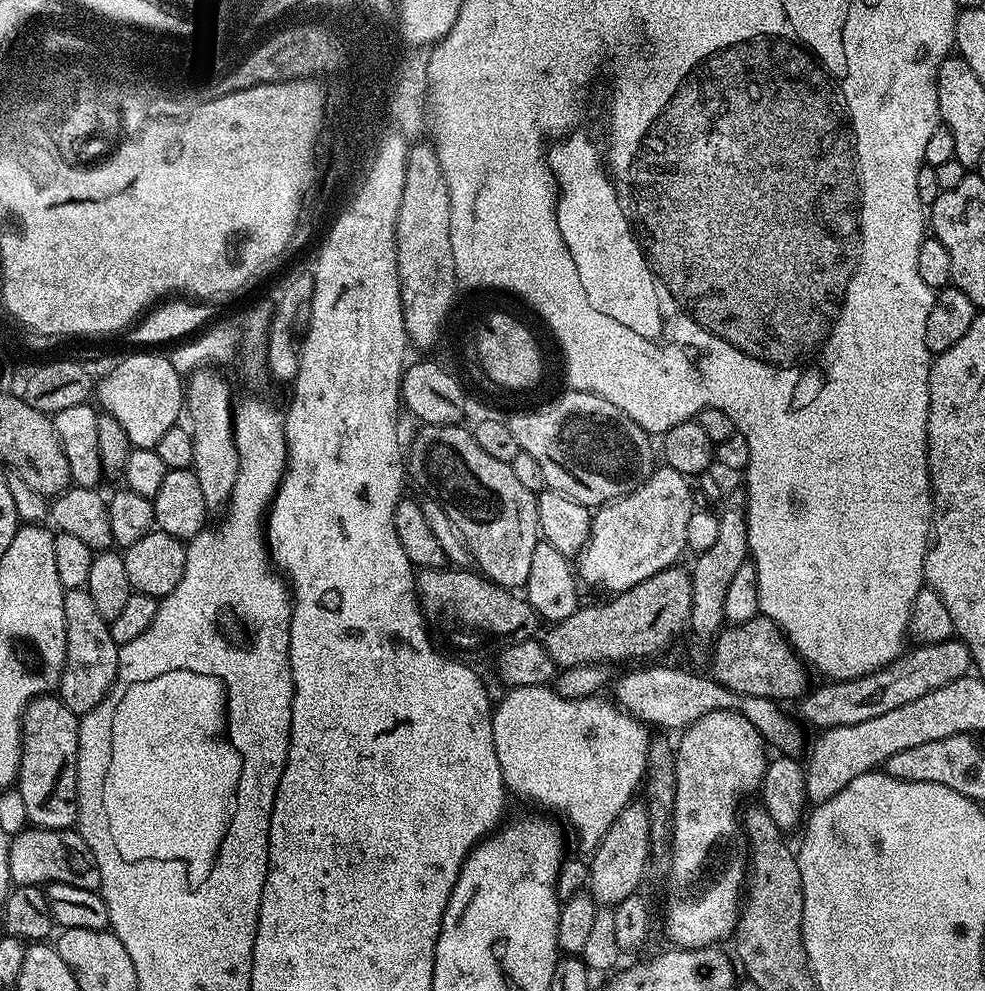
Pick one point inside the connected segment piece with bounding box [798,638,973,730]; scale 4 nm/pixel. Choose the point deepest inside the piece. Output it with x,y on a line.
923,668

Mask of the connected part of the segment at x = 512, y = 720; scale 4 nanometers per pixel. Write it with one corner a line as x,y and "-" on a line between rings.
518,685
509,687
508,693
501,698
492,709
492,733
494,734
494,754
498,754
498,766
502,766
504,775
504,786
509,793
514,792
524,800
529,800
532,804
537,804
545,813
561,812
568,819
570,827
576,831
576,836
580,839
580,844
587,850
594,850
600,844
600,840
614,826
614,818
622,814
622,810
627,804
633,803
632,796
645,783
645,770
648,767
648,745
650,741
649,729
643,723
633,717
630,713
617,706
611,699
600,700
599,695
587,696
581,700
568,700
565,696
557,696
551,687
545,685

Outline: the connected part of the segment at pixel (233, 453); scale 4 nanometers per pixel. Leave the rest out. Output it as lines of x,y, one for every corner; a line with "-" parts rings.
204,366
187,377
184,389
186,416
192,419
190,431
194,442
194,462
192,473
198,478
206,506
210,510
223,509
232,499
234,482
238,480
238,450
234,431
234,399
227,382
219,376
219,371

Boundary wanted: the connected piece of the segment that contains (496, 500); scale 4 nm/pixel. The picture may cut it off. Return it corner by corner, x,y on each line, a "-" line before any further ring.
426,424
419,429
421,432
412,440
412,449
409,447
406,452
406,472
409,477
412,476
425,489
427,495
434,497
442,506
442,510
446,510
446,514
450,514
450,522
454,522
454,526
458,526
458,530
462,534
462,538
466,542
466,546
470,550
475,567
479,569
482,575
495,584
509,590
520,590
525,587
530,578
530,561
534,554
534,546
541,543
540,523
538,522
538,506
536,505
537,493
531,492
526,485
520,481
520,476
515,472
515,467
506,462
498,462
498,458
490,458
490,454
486,454
486,450
482,450
482,446
478,446
475,435
471,431
468,432
464,426
460,424

